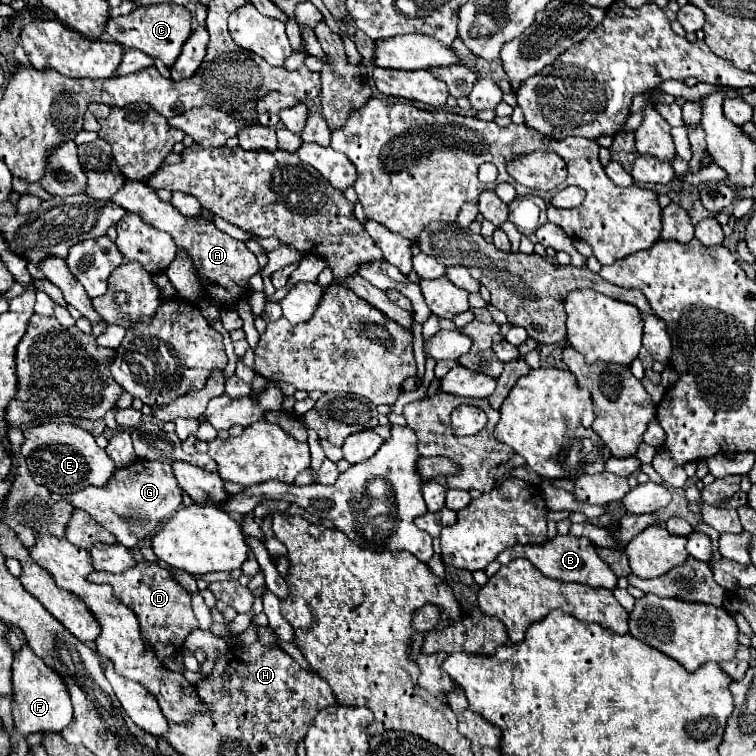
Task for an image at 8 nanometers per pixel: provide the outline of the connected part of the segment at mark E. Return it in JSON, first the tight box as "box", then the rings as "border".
{"box":[21,423,115,493],"border":[[[43,423],[33,425],[25,431],[25,441],[21,447],[21,455],[27,461],[27,467],[35,479],[35,483],[45,485],[51,493],[73,493],[83,489],[83,485],[105,485],[115,471],[113,461],[107,457],[105,449],[95,445],[91,433],[77,425],[69,423]]]}

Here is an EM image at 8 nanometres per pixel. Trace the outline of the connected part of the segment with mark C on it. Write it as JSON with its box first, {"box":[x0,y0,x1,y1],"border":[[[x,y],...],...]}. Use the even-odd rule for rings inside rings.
{"box":[105,3,193,67],"border":[[[159,3],[159,5],[139,7],[129,15],[119,15],[109,19],[105,25],[105,31],[113,41],[119,41],[125,47],[139,49],[151,55],[153,59],[161,59],[167,67],[171,67],[179,57],[181,47],[189,39],[193,29],[191,29],[191,13],[187,7],[175,5],[175,3]]]}

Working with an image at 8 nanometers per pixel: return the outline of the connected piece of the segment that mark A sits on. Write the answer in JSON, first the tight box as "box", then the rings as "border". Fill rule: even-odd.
{"box":[111,179,259,307],"border":[[[125,179],[123,187],[111,197],[111,201],[121,205],[123,209],[127,209],[129,213],[139,213],[145,223],[169,233],[175,239],[177,247],[187,249],[193,257],[193,265],[197,269],[197,275],[201,279],[205,293],[209,297],[213,297],[217,303],[221,303],[223,307],[231,307],[241,297],[247,295],[247,291],[249,291],[247,281],[249,281],[249,277],[259,273],[259,263],[257,263],[257,257],[245,247],[243,241],[229,237],[227,233],[219,231],[213,223],[205,221],[203,217],[189,219],[189,217],[181,215],[171,203],[161,201],[157,197],[157,193],[141,181]]]}

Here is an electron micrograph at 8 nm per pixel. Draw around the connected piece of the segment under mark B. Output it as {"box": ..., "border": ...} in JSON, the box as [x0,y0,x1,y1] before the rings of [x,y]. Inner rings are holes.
{"box":[499,535,617,589],"border":[[[557,535],[555,539],[543,543],[543,545],[515,545],[513,549],[507,549],[505,553],[499,555],[501,563],[507,563],[515,557],[525,557],[529,559],[543,575],[557,579],[557,581],[575,581],[583,583],[589,587],[605,587],[605,589],[615,589],[617,587],[617,575],[611,571],[611,567],[599,559],[595,553],[595,545],[587,537],[573,537],[573,535]]]}

